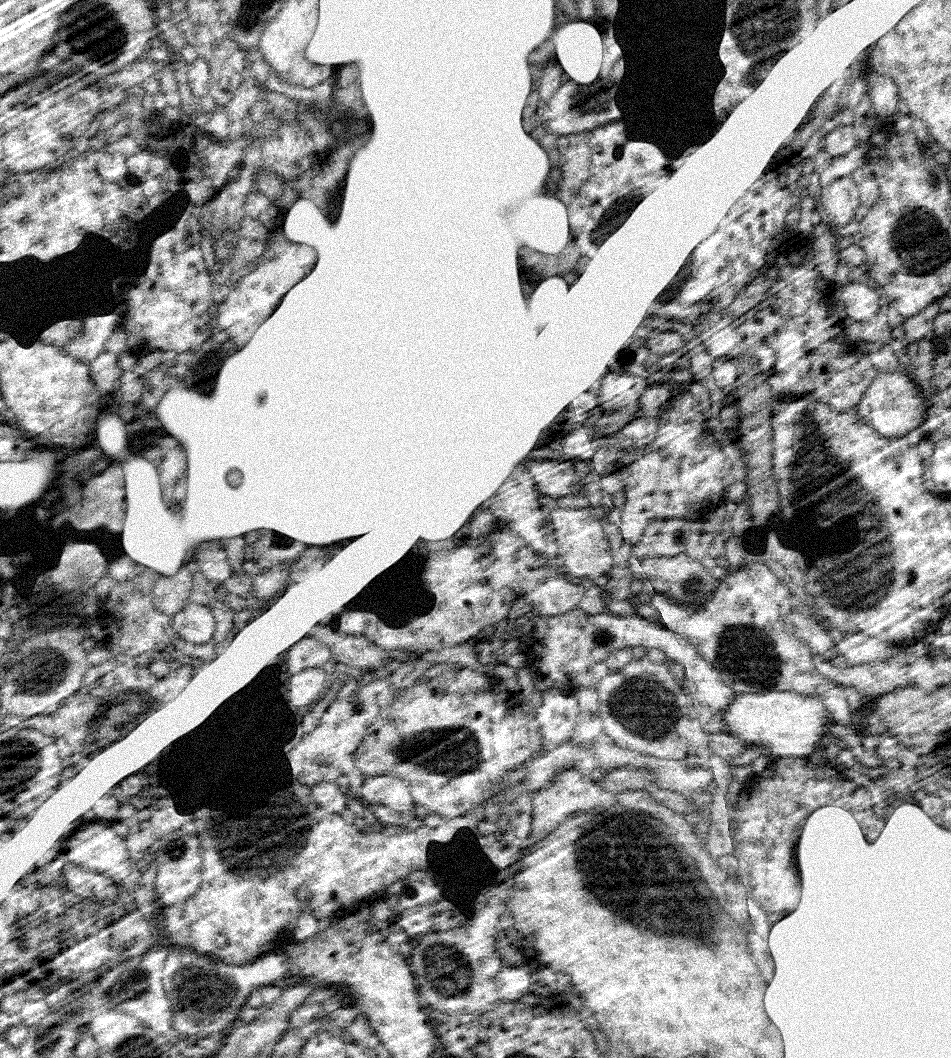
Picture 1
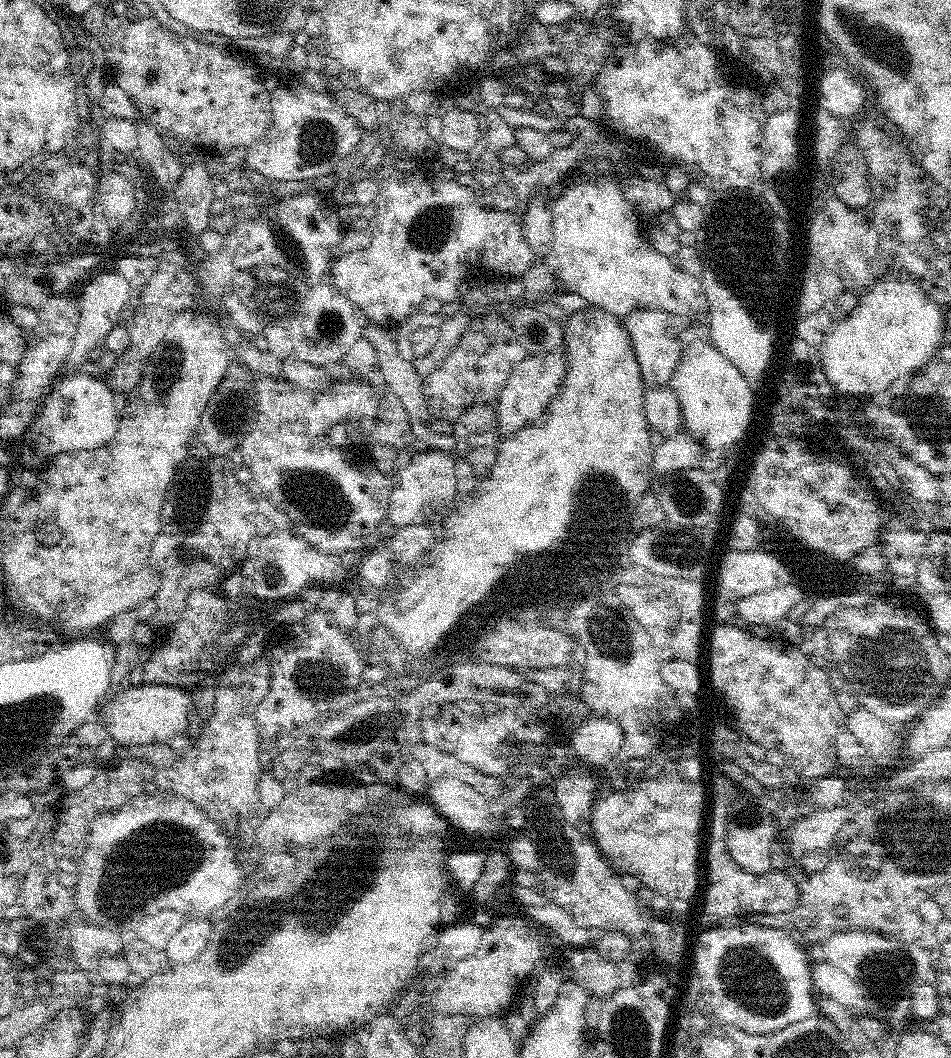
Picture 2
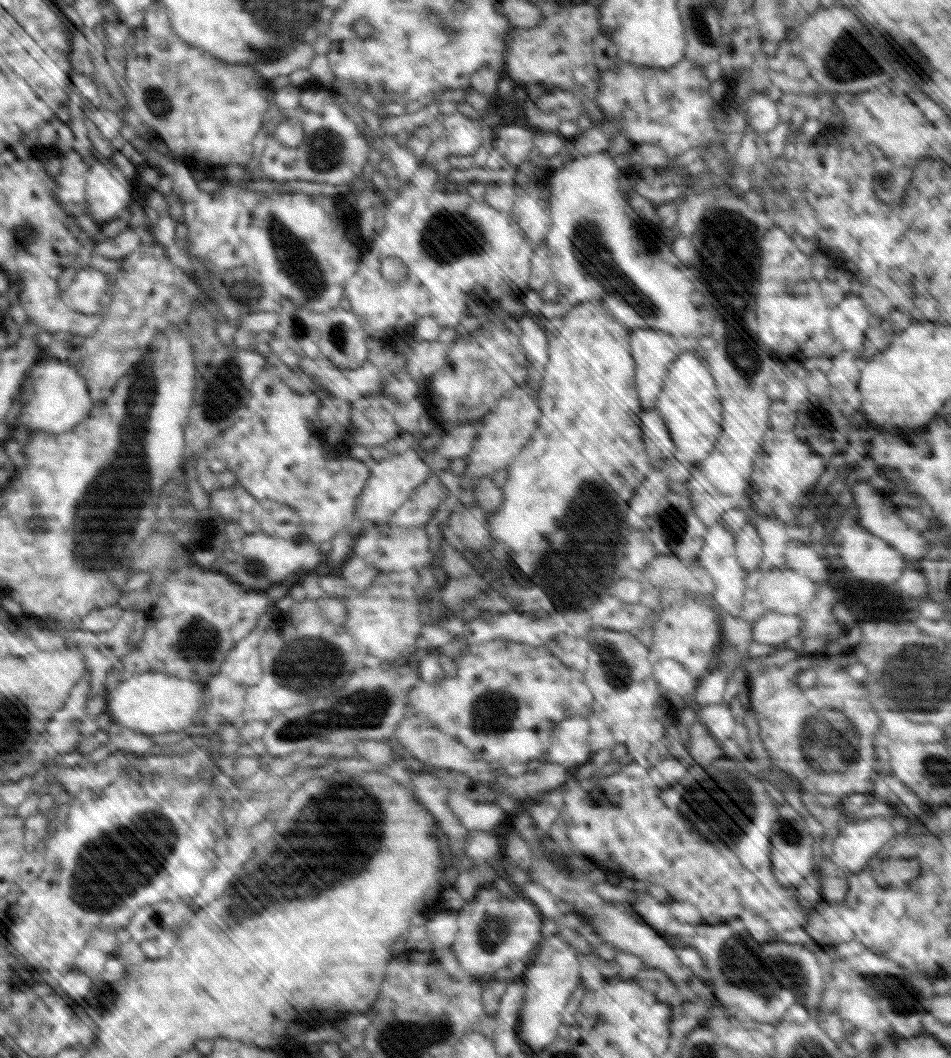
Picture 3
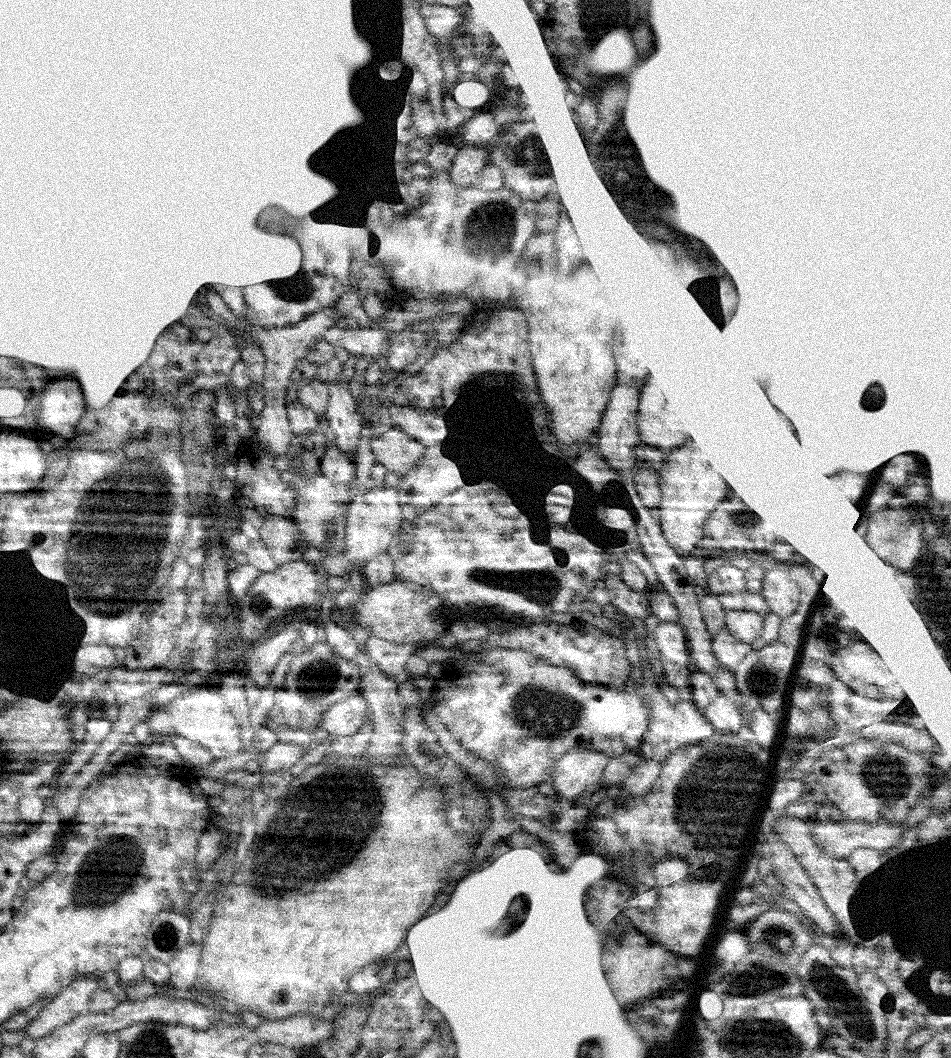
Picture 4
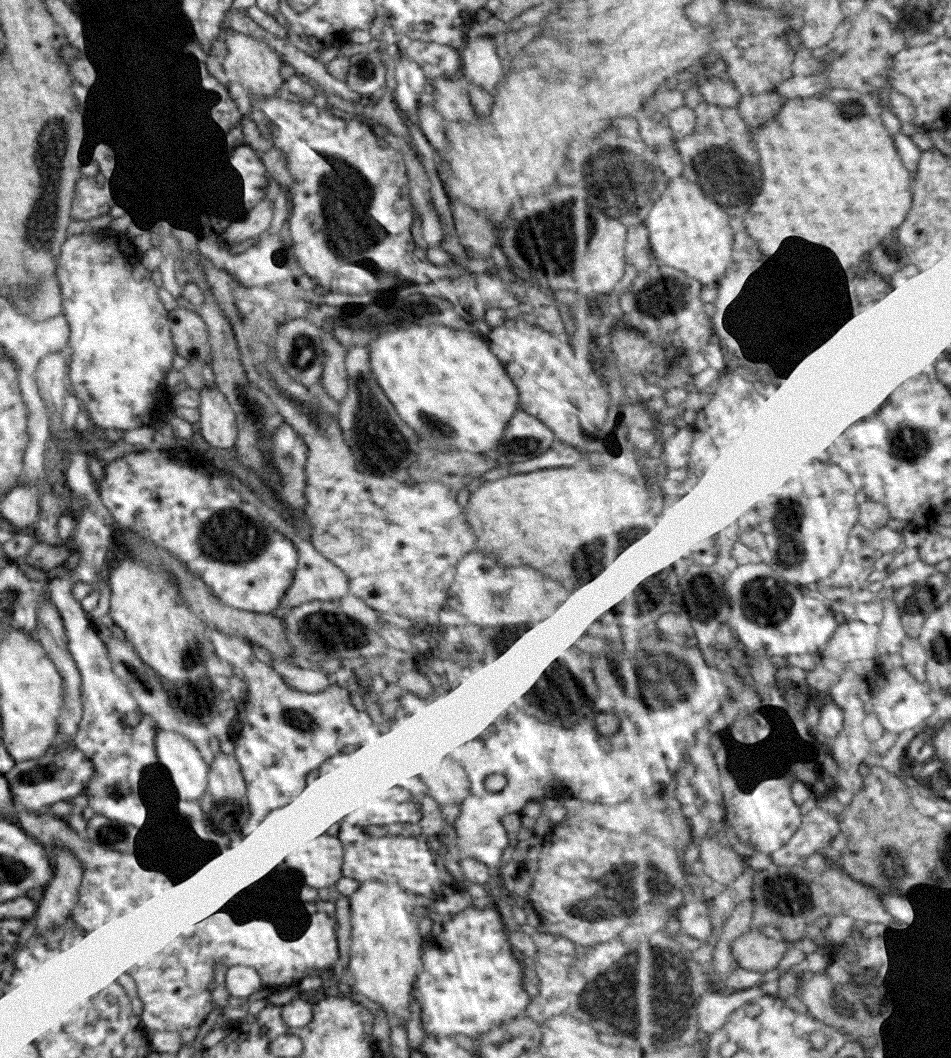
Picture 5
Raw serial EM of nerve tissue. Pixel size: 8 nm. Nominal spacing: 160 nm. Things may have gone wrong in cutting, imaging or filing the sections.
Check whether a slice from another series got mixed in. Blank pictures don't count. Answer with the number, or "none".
5

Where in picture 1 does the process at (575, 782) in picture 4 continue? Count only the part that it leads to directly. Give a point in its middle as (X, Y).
(389, 791)

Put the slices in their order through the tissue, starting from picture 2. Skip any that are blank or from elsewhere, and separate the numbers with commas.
2, 3, 1, 4

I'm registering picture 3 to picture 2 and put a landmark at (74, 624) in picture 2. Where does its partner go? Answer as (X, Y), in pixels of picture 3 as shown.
(60, 610)

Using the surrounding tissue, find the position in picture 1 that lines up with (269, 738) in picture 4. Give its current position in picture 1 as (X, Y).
(690, 767)

